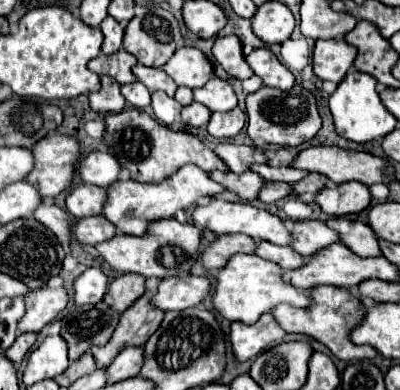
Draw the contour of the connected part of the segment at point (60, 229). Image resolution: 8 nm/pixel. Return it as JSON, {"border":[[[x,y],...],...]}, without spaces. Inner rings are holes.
{"border":[[[43,199],[43,203],[39,203],[35,211],[35,219],[43,223],[47,229],[51,229],[63,245],[69,243],[69,237],[71,237],[69,215],[63,209],[59,209],[55,203],[51,203],[51,199]]]}

